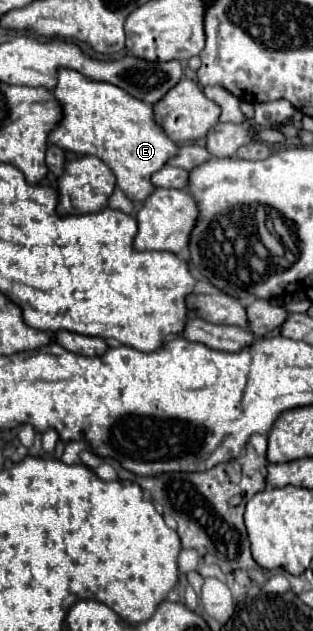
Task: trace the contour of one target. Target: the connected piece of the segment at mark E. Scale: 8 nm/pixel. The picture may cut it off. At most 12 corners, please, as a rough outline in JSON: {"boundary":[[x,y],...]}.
{"boundary":[[58,69],[48,141],[102,159],[132,201],[178,145],[150,105]]}

